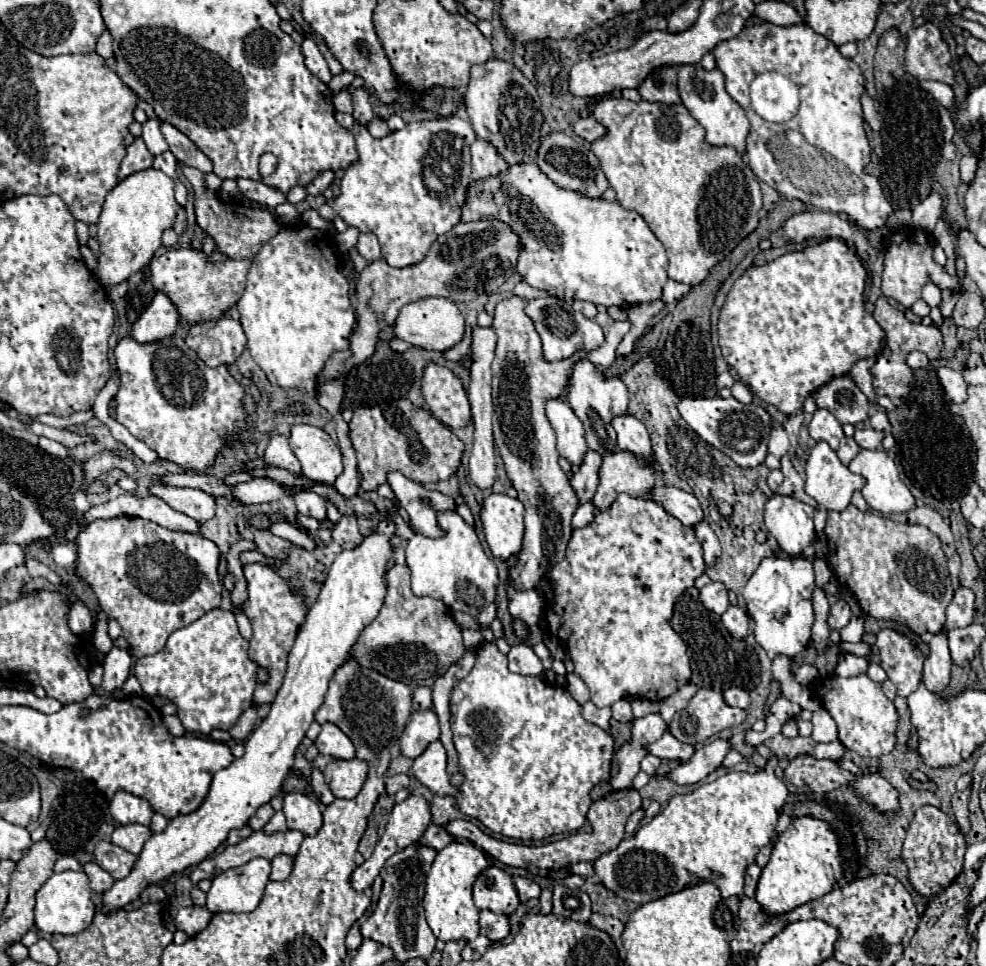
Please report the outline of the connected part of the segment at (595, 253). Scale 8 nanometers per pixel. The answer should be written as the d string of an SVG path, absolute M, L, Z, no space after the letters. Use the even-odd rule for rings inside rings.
M533 163L513 165L505 171L505 175L471 183L461 221L481 219L501 219L521 235L523 249L519 255L517 271L523 275L525 283L569 301L583 299L595 305L617 305L627 309L635 303L651 303L661 299L661 289L669 279L665 247L639 213L623 209L617 201L607 203L603 199L591 199L575 191L565 191Z

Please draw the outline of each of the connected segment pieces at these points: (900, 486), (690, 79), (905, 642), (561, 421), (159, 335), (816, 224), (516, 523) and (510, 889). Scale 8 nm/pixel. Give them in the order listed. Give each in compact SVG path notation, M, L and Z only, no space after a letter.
M863 449L849 465L853 473L867 479L863 497L867 505L879 513L907 513L915 507L915 497L899 479L897 465L883 449Z
M681 65L679 67L679 95L687 111L697 119L697 123L705 129L705 141L709 145L729 145L739 155L745 153L745 137L749 133L749 119L745 111L735 103L725 91L725 77L719 69L705 71L701 65Z
M881 629L877 633L875 649L879 651L881 667L887 673L887 679L897 687L899 697L911 695L923 675L923 653L917 645L905 635L895 629Z
M563 399L547 401L547 419L557 433L557 451L565 457L573 467L583 463L583 455L587 453L585 431L573 409Z
M157 293L151 305L133 323L129 337L139 343L153 343L171 337L179 325L179 313L165 293Z
M803 211L789 217L783 225L783 231L791 243L799 243L807 237L817 239L849 239L853 235L853 227L847 219L831 211Z
M493 493L485 499L481 521L493 557L505 561L511 555L519 553L523 539L523 515L525 507L519 499L503 493Z
M489 867L477 877L473 885L473 901L477 909L489 909L501 915L511 915L521 903L513 879L499 867Z

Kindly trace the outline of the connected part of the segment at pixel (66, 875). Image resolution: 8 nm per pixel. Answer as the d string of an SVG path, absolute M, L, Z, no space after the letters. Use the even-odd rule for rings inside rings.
M63 871L53 873L43 887L35 895L35 927L45 935L63 933L63 935L77 935L87 929L95 915L93 891L89 887L89 879L83 871Z

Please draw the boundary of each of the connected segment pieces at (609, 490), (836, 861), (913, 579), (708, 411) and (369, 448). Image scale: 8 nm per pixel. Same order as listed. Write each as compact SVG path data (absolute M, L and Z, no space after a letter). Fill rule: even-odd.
M615 451L603 459L593 505L597 511L603 511L611 507L619 493L643 497L653 489L653 485L655 471L651 469L651 465L635 459L631 453Z
M811 815L793 817L787 831L773 847L771 859L757 883L755 899L771 915L787 913L803 903L823 897L845 873L845 857L841 853L841 839L827 821Z
M849 505L845 511L827 513L825 535L829 543L827 561L837 581L853 591L867 617L899 621L917 635L925 631L939 633L943 629L945 609L953 599L953 587L941 541L927 527L893 523L881 515L863 513L855 505ZM905 549L919 549L919 553L909 555Z
M701 397L701 399L683 399L677 405L681 417L689 423L689 427L709 445L713 445L715 449L723 451L735 465L743 467L743 469L753 469L757 465L761 465L767 457L767 441L769 441L769 433L771 433L771 415L761 407L759 413L759 405L749 403L743 405L739 401L735 401L733 397L723 399L723 397Z
M409 399L391 403L387 415L379 405L355 409L349 423L349 437L357 453L357 469L363 477L361 493L377 491L379 485L387 483L387 473L391 471L399 471L417 483L445 481L455 475L465 451L463 441L451 429L441 425L427 409L415 407Z

